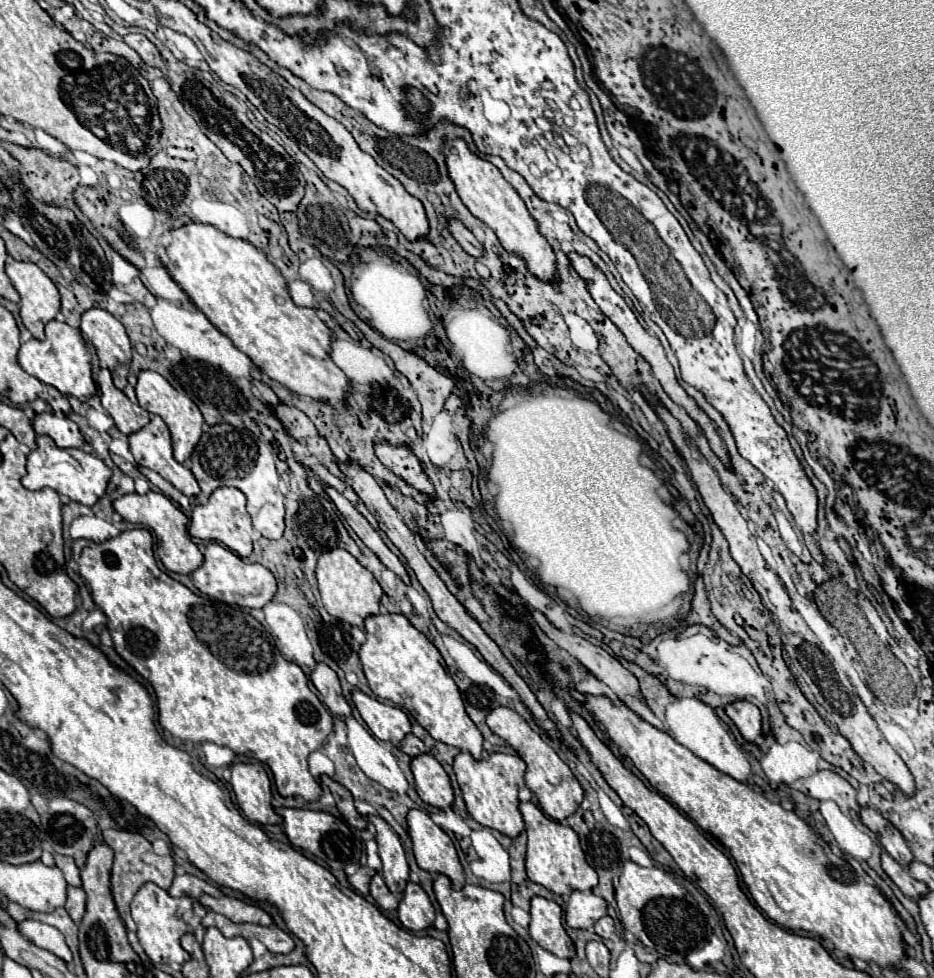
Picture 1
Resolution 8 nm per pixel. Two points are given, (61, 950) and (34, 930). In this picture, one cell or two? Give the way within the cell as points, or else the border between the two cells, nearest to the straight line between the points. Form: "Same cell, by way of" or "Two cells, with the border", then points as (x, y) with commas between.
Same cell, by way of (44, 940)

